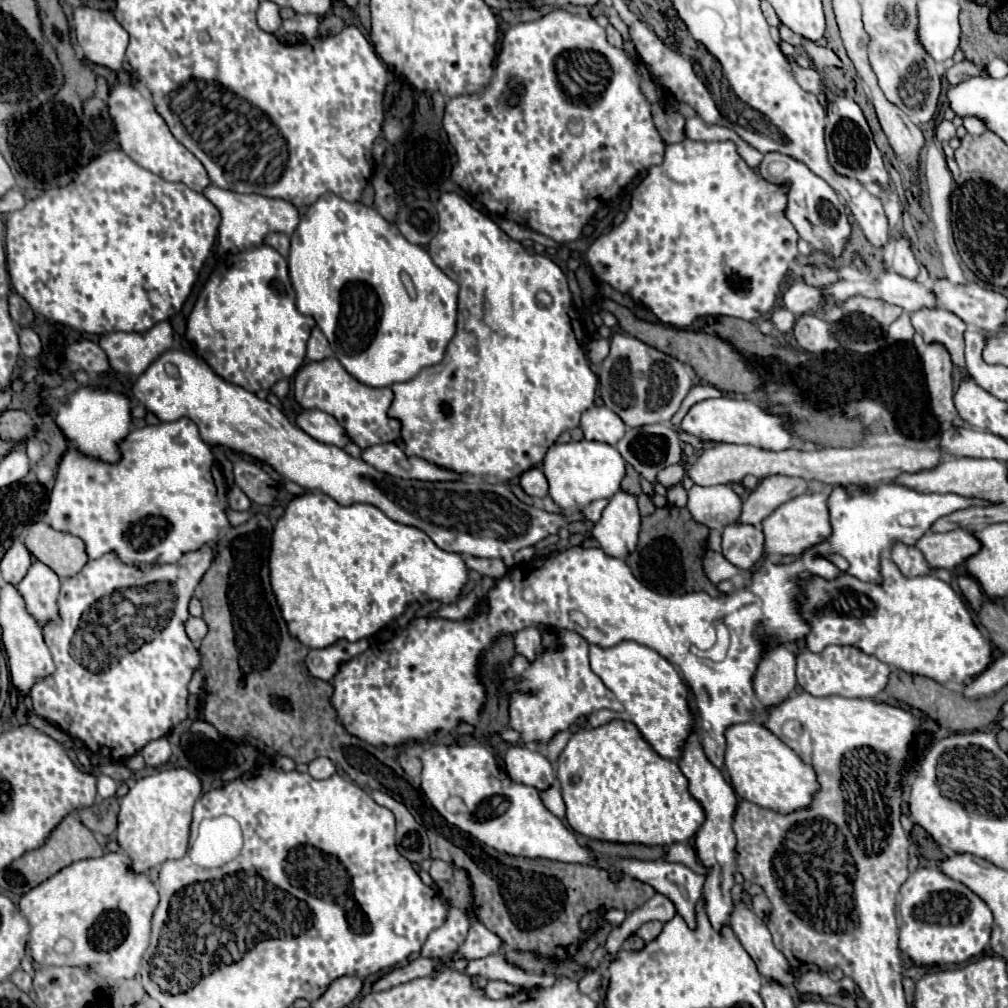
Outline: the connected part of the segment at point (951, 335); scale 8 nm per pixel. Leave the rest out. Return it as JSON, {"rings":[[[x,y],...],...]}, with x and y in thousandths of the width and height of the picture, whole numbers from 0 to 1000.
{"rings":[[[915,306],[905,310],[903,315],[919,339],[935,339],[942,347],[946,363],[956,365],[956,317],[937,306]]]}

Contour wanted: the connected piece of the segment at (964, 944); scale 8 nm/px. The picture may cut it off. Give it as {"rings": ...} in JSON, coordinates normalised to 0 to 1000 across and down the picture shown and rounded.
{"rings":[[[913,859],[911,863],[907,863],[903,867],[903,871],[893,881],[891,903],[893,903],[893,913],[895,913],[893,942],[901,950],[905,950],[909,956],[917,956],[917,958],[925,958],[925,956],[933,956],[933,954],[952,956],[966,948],[972,948],[978,942],[978,938],[982,937],[984,905],[978,899],[978,895],[972,889],[968,889],[960,879],[944,873],[942,869],[938,869],[937,865],[933,865],[927,859]]]}

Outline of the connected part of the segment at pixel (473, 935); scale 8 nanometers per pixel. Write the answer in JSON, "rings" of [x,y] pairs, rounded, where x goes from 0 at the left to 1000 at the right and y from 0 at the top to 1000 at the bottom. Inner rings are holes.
{"rings":[[[470,915],[466,919],[464,931],[460,933],[460,937],[452,942],[450,948],[446,948],[444,952],[474,952],[474,950],[482,950],[486,946],[494,946],[498,942],[500,935],[498,931],[494,931],[490,925],[482,923],[478,915]]]}

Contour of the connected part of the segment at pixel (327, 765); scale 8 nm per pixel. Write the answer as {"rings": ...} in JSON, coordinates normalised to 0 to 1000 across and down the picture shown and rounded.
{"rings":[[[313,752],[306,758],[306,766],[310,772],[319,774],[319,772],[327,772],[329,768],[333,768],[333,760],[327,752]]]}

